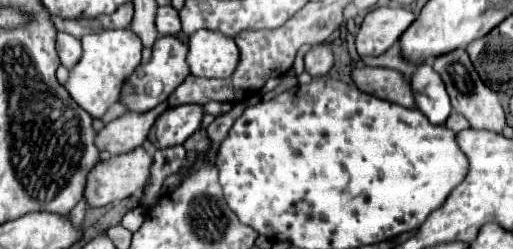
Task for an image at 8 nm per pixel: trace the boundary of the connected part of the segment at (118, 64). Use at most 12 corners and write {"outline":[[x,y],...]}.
{"outline":[[128,29],[82,37],[70,97],[94,119],[140,65]]}

